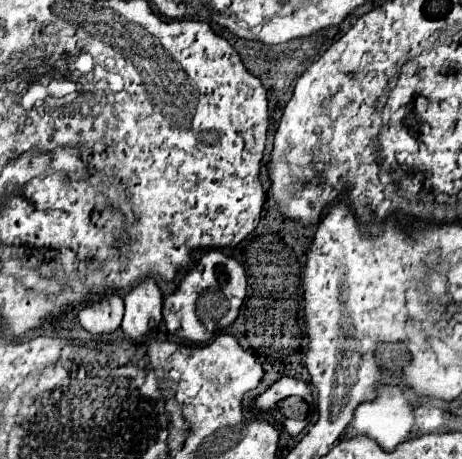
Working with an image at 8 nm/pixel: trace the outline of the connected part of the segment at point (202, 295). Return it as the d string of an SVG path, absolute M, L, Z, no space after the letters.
M203 250L203 254L199 254L199 258L189 266L179 286L173 292L163 294L163 320L169 334L191 342L211 340L221 322L229 326L237 318L245 300L245 288L245 268L237 258L223 254L221 250Z

